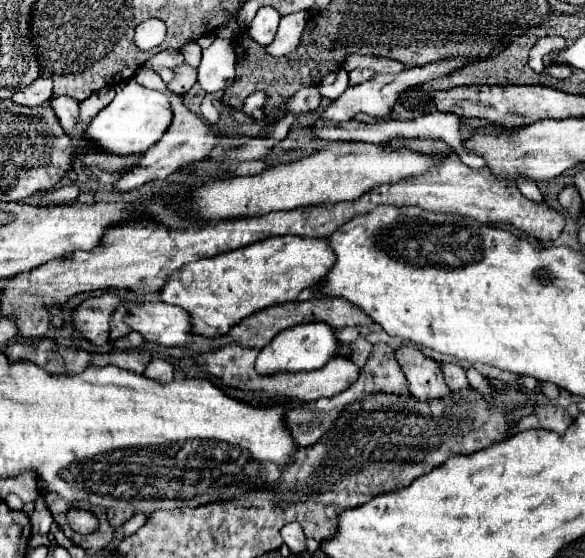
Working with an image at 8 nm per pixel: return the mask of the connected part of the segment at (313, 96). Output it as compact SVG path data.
M304 88L298 94L294 94L288 100L288 104L286 104L288 112L298 112L298 114L312 112L318 106L320 106L320 92L318 92L318 88Z

